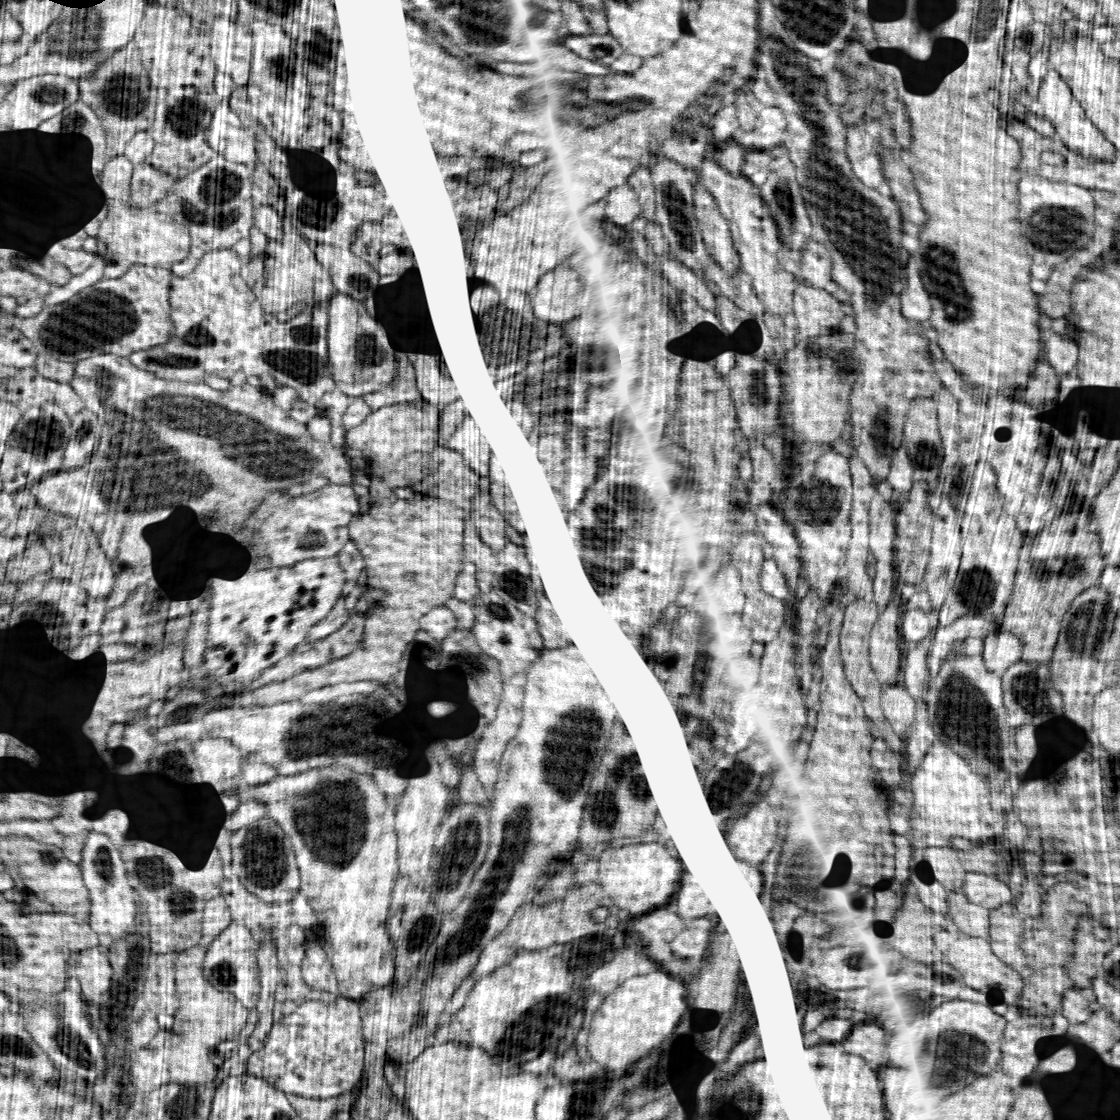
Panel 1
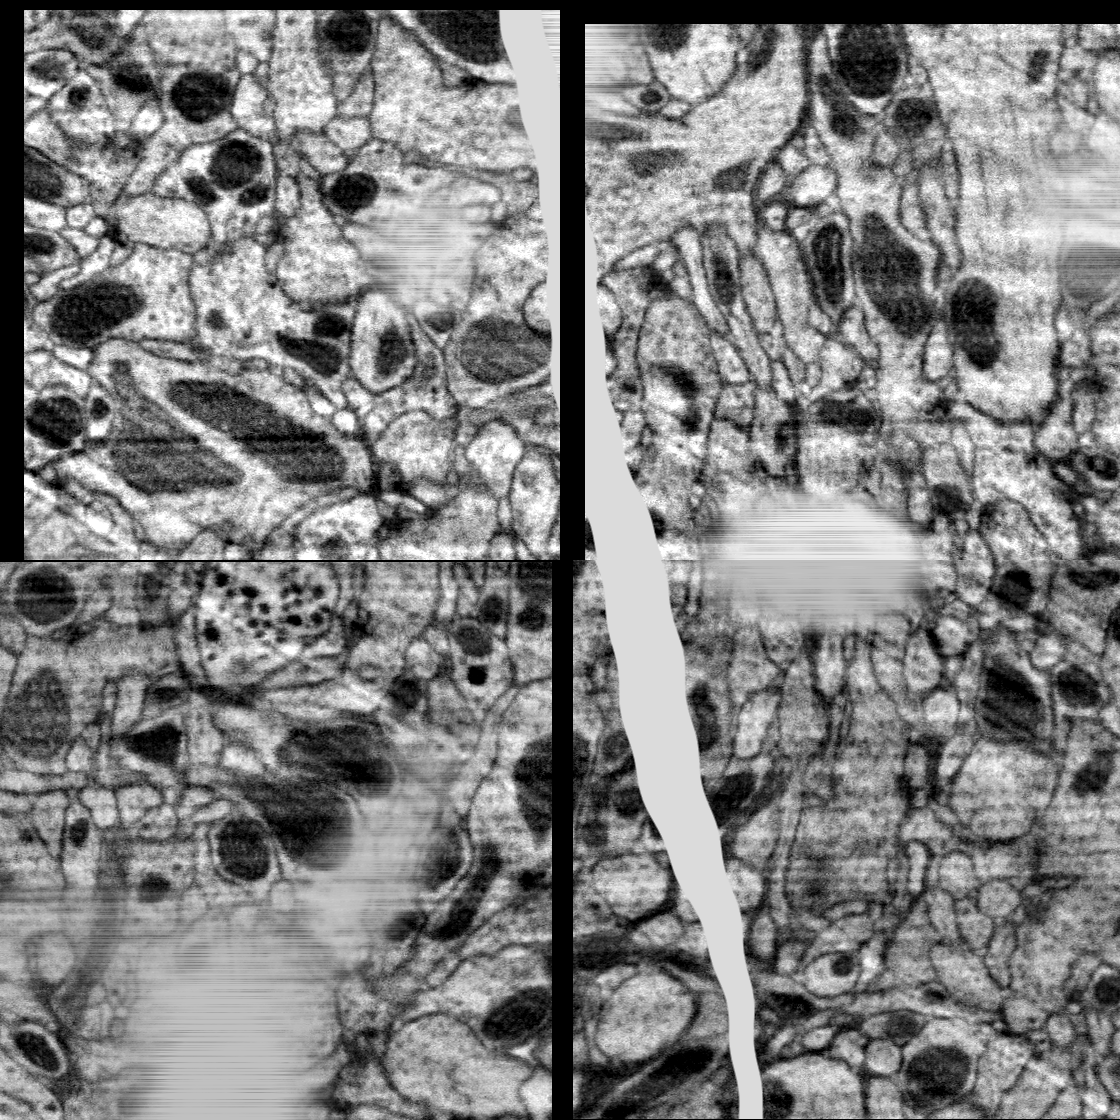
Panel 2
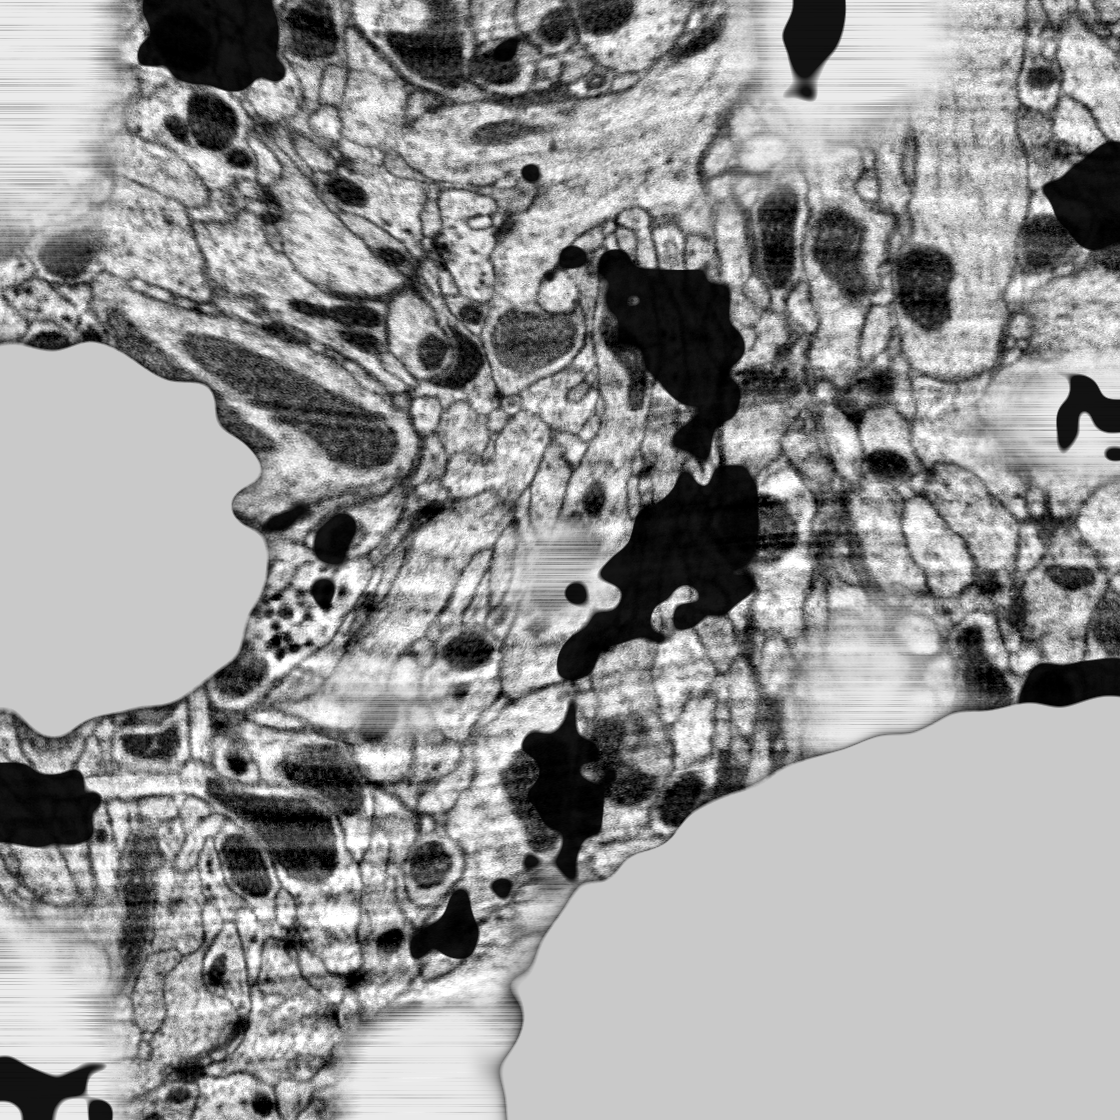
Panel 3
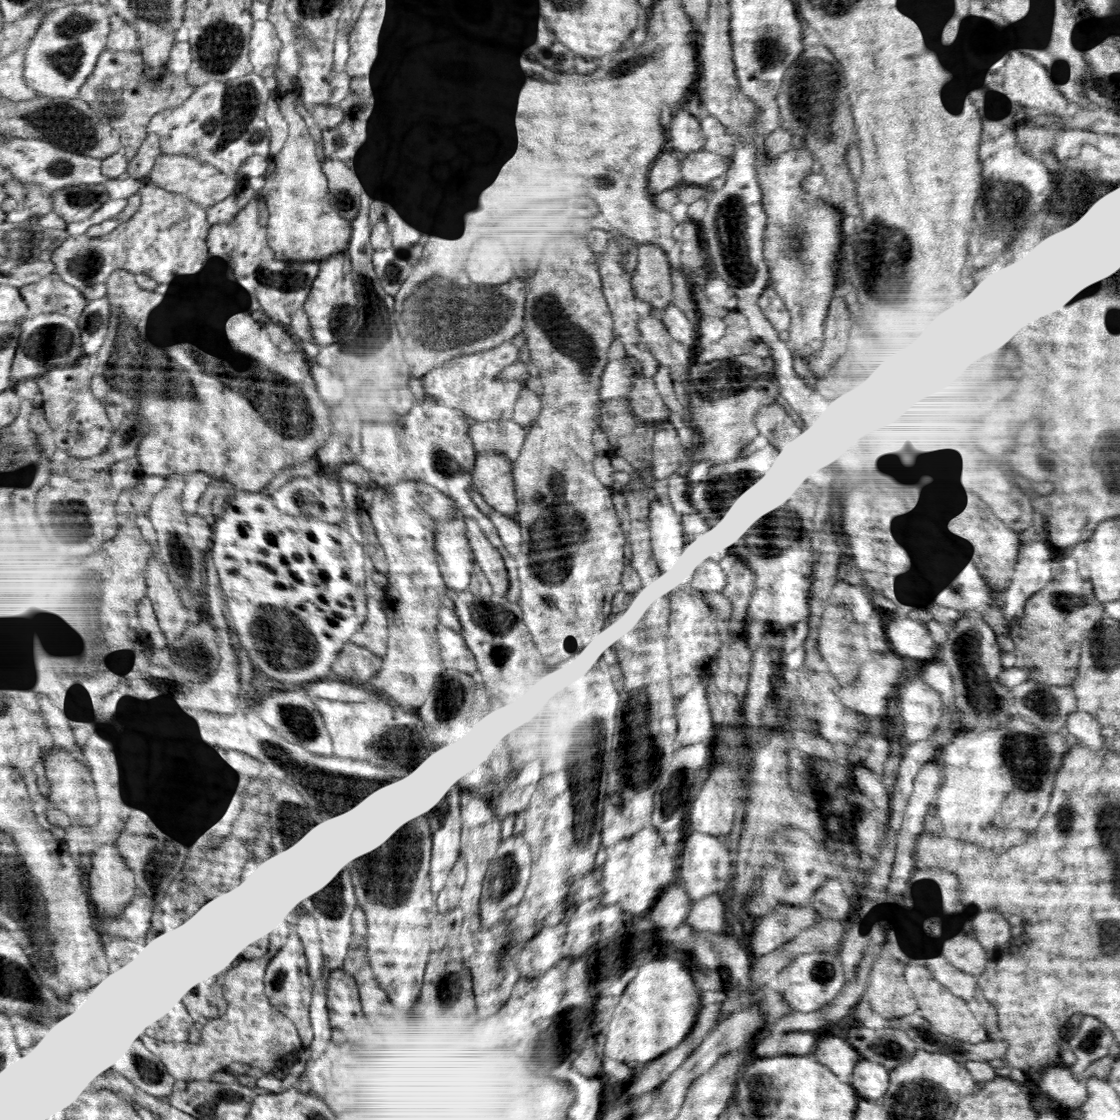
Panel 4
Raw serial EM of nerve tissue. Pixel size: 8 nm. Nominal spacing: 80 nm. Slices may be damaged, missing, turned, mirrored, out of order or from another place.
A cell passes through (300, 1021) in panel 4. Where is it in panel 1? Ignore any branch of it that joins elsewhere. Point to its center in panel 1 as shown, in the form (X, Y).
(233, 964)

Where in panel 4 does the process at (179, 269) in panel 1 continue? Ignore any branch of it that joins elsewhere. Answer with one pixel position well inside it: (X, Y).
(225, 125)

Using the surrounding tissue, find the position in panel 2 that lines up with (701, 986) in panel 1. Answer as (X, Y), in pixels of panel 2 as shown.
(705, 993)

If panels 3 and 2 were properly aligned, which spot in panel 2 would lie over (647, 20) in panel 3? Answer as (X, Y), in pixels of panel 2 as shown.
(698, 44)

